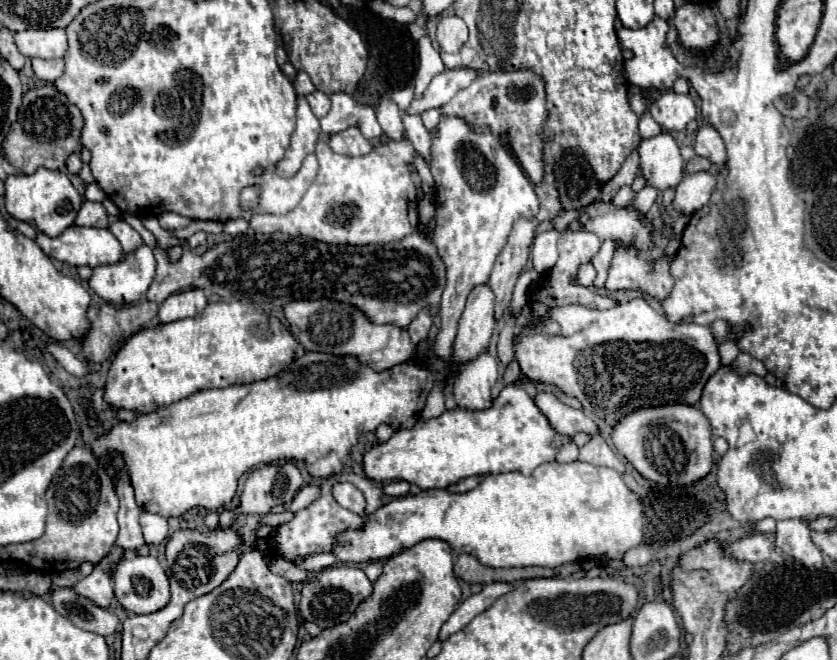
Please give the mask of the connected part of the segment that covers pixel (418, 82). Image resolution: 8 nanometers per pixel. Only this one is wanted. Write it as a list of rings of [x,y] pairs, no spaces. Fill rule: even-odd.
[[[428,36],[420,38],[418,54],[420,54],[420,68],[418,68],[418,74],[416,74],[416,80],[414,80],[414,96],[420,98],[422,92],[428,88],[432,76],[436,76],[436,72],[444,70],[444,64],[442,64],[440,54],[432,48]]]

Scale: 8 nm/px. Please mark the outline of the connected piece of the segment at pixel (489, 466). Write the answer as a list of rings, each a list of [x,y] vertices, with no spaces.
[[[506,386],[490,410],[446,410],[432,420],[418,420],[412,430],[398,430],[384,444],[376,444],[364,456],[368,478],[406,480],[428,488],[448,488],[470,476],[520,472],[532,474],[544,462],[552,462],[558,448],[552,444],[556,430],[534,404],[534,398],[516,386]]]

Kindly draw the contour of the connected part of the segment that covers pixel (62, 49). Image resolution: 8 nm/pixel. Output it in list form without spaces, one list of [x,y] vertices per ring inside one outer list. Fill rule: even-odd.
[[[62,28],[24,30],[14,34],[14,40],[28,58],[62,58],[68,50],[68,36]]]

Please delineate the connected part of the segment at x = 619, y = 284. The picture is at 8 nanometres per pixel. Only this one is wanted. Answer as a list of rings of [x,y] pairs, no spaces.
[[[616,246],[608,268],[606,290],[608,292],[624,288],[642,290],[654,300],[662,302],[674,284],[670,276],[670,262],[672,258],[660,258],[656,260],[654,268],[650,268],[650,262],[638,258],[636,252],[632,252],[630,248]]]

